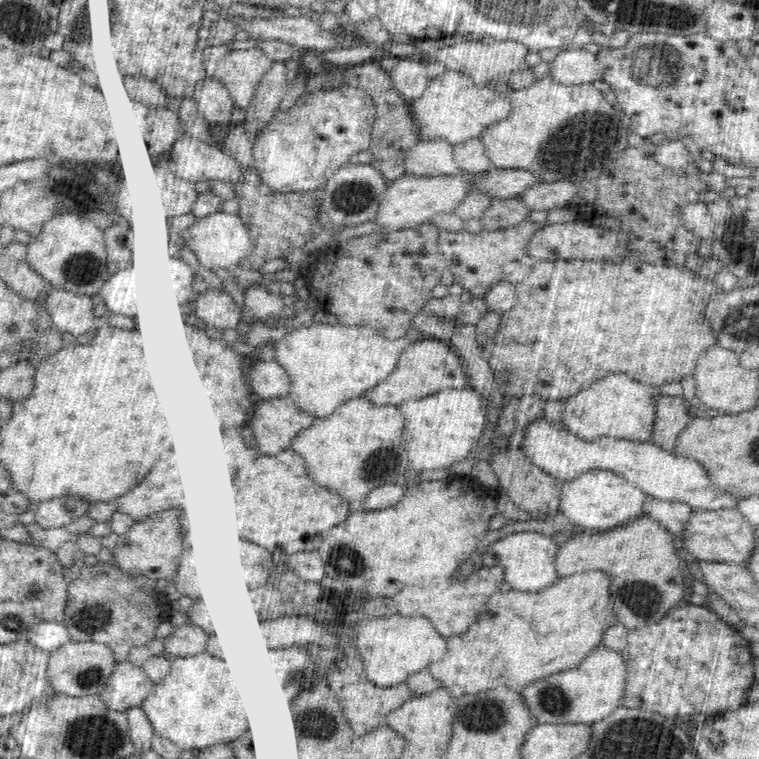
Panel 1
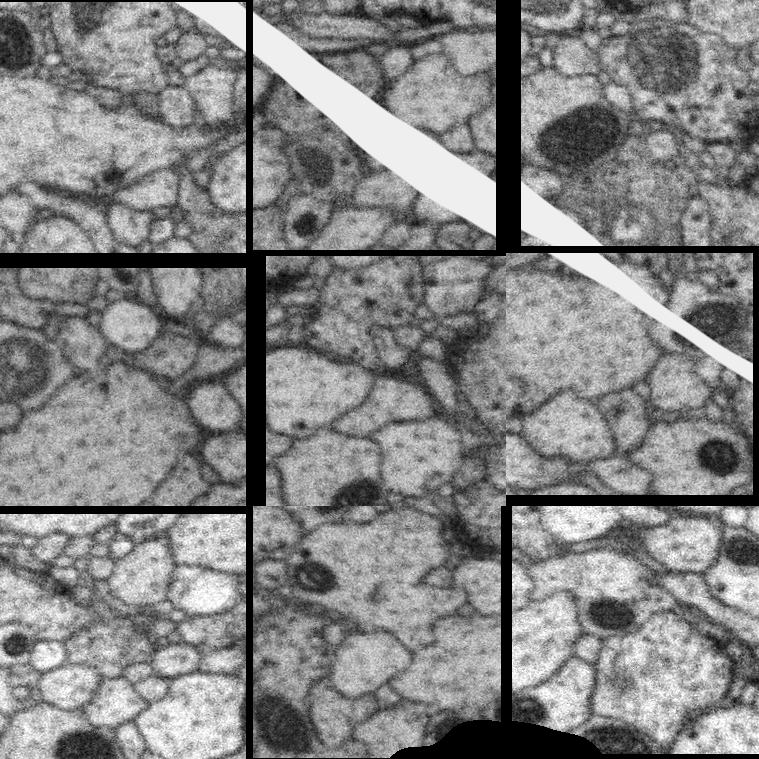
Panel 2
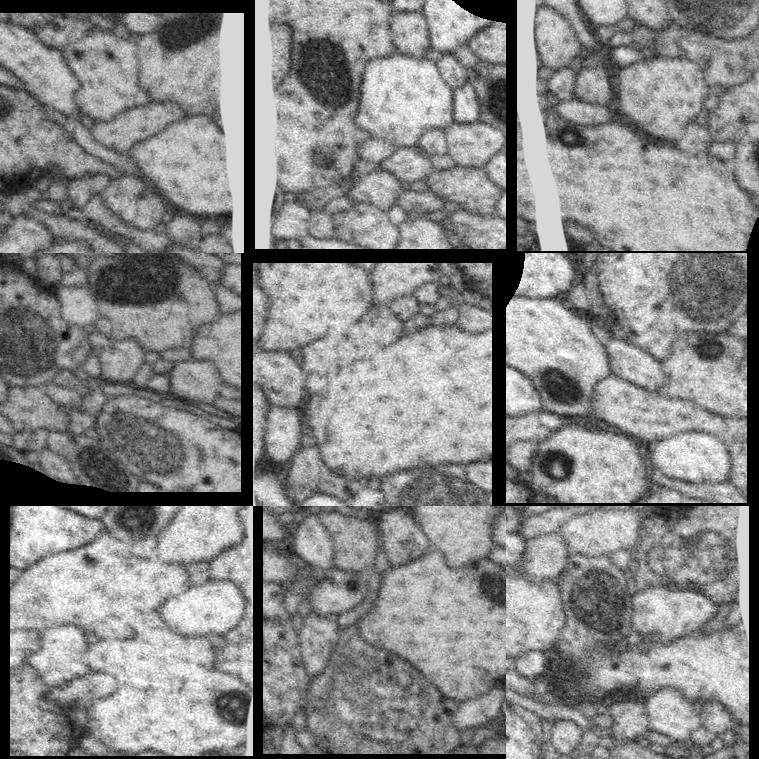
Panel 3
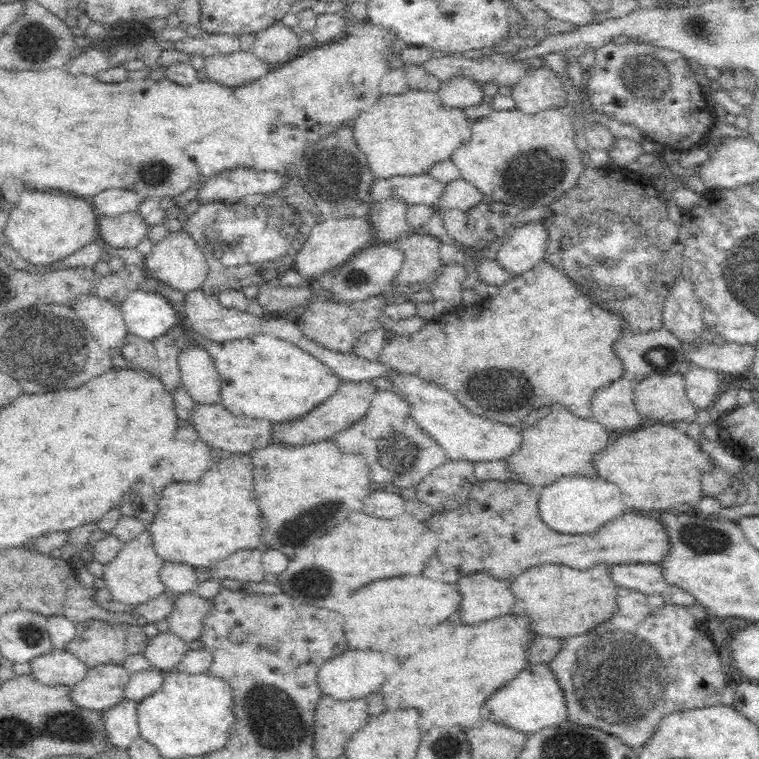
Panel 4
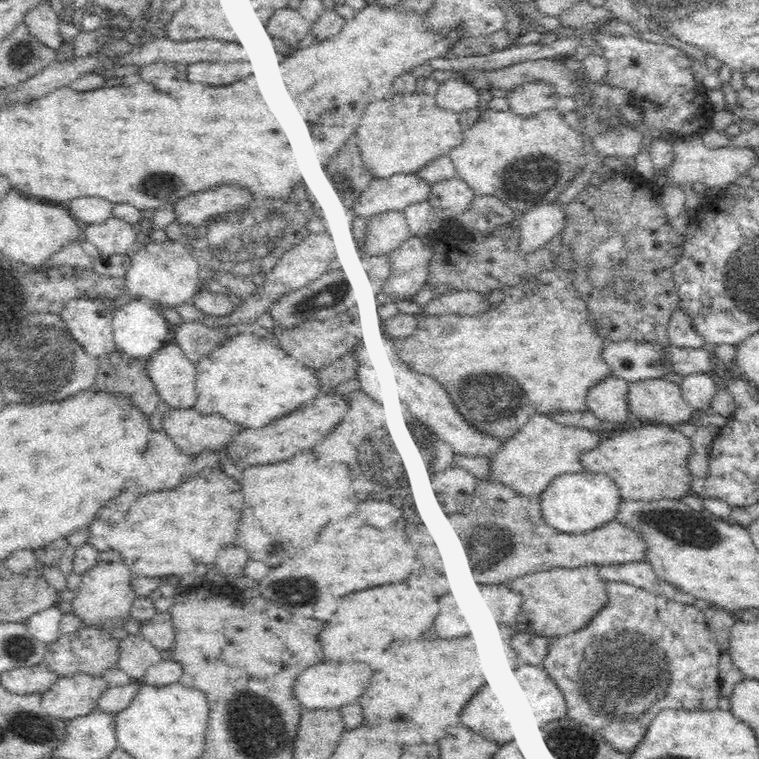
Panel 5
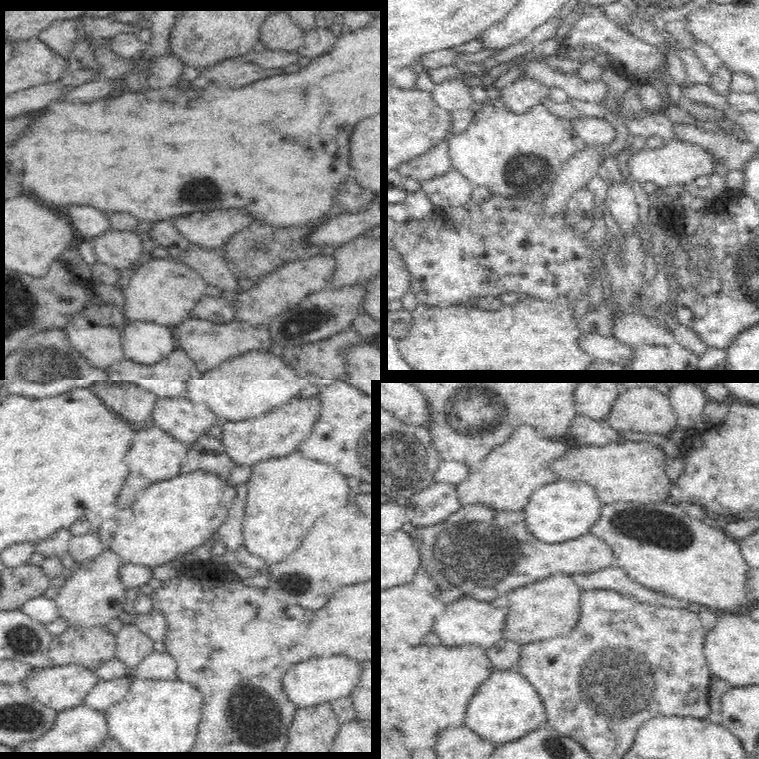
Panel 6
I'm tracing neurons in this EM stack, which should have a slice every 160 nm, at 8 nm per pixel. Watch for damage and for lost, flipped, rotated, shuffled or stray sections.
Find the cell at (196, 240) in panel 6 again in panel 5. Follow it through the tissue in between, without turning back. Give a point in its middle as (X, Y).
(203, 206)

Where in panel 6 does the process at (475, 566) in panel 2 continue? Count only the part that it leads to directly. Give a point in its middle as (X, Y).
(468, 621)

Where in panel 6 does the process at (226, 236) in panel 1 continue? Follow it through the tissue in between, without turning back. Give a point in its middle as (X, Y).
(163, 291)

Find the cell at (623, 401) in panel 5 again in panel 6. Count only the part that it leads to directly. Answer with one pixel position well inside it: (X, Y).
(596, 395)

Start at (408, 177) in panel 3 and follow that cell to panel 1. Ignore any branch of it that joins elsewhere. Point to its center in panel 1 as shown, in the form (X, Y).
(189, 640)

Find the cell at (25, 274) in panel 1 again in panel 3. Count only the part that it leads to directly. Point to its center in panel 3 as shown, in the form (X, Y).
(725, 63)

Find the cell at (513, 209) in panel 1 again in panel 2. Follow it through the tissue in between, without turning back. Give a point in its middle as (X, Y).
(456, 238)

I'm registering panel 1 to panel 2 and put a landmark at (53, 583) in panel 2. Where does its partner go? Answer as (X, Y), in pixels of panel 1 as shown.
(47, 565)

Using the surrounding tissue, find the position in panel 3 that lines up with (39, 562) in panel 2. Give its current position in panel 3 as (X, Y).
(477, 315)

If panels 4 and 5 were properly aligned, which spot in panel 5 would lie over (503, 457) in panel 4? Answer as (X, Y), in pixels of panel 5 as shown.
(510, 454)

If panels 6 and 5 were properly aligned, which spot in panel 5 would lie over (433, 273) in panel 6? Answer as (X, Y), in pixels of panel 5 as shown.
(431, 280)

